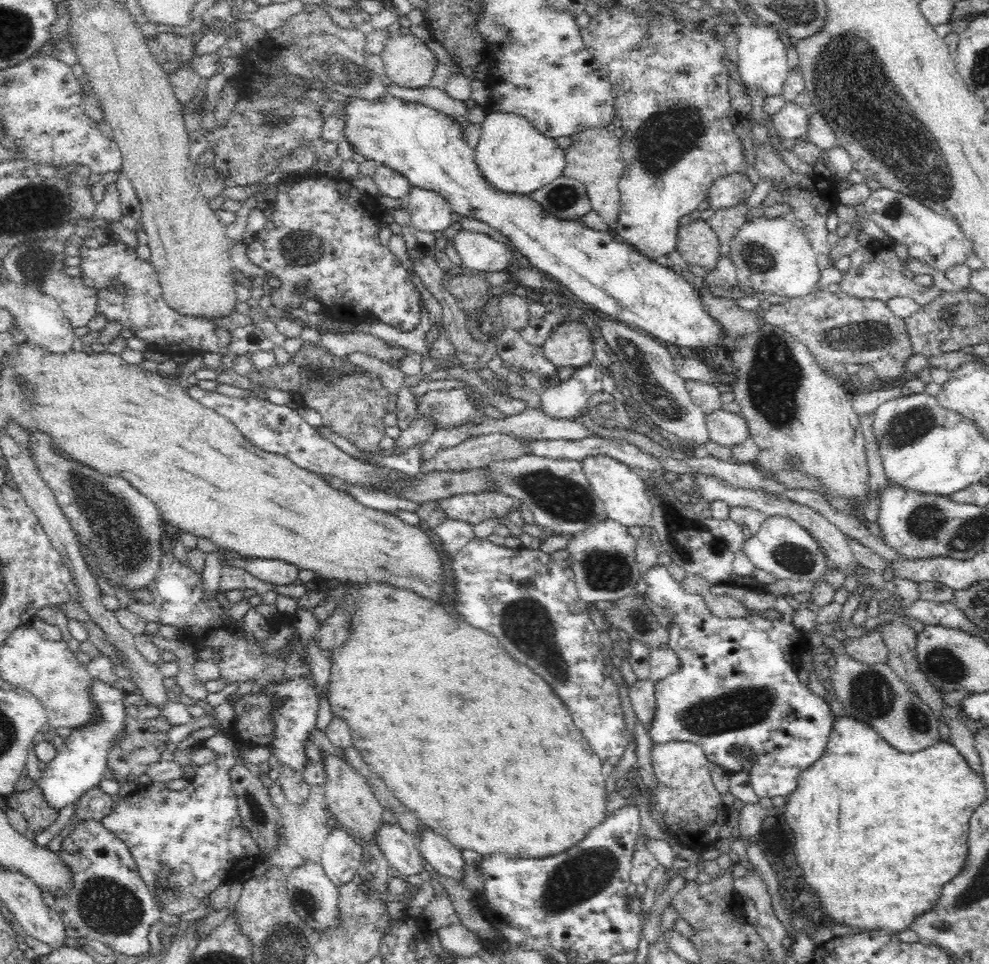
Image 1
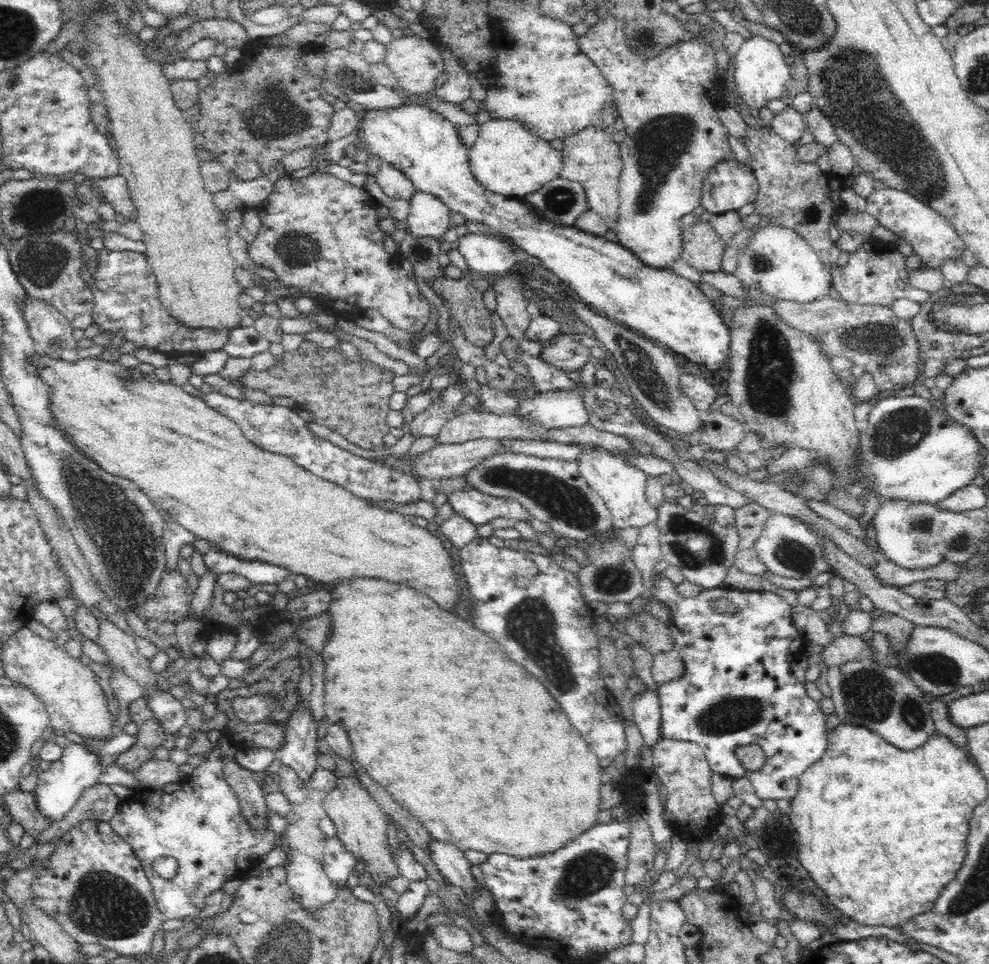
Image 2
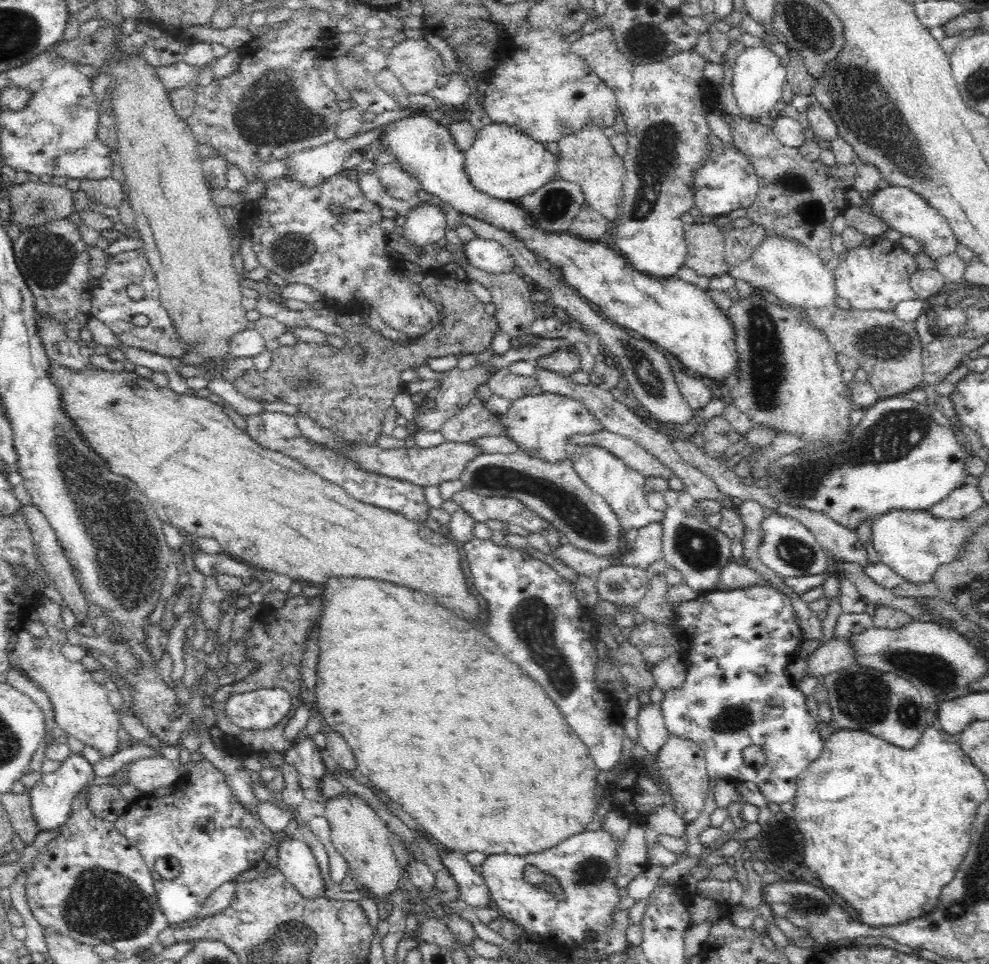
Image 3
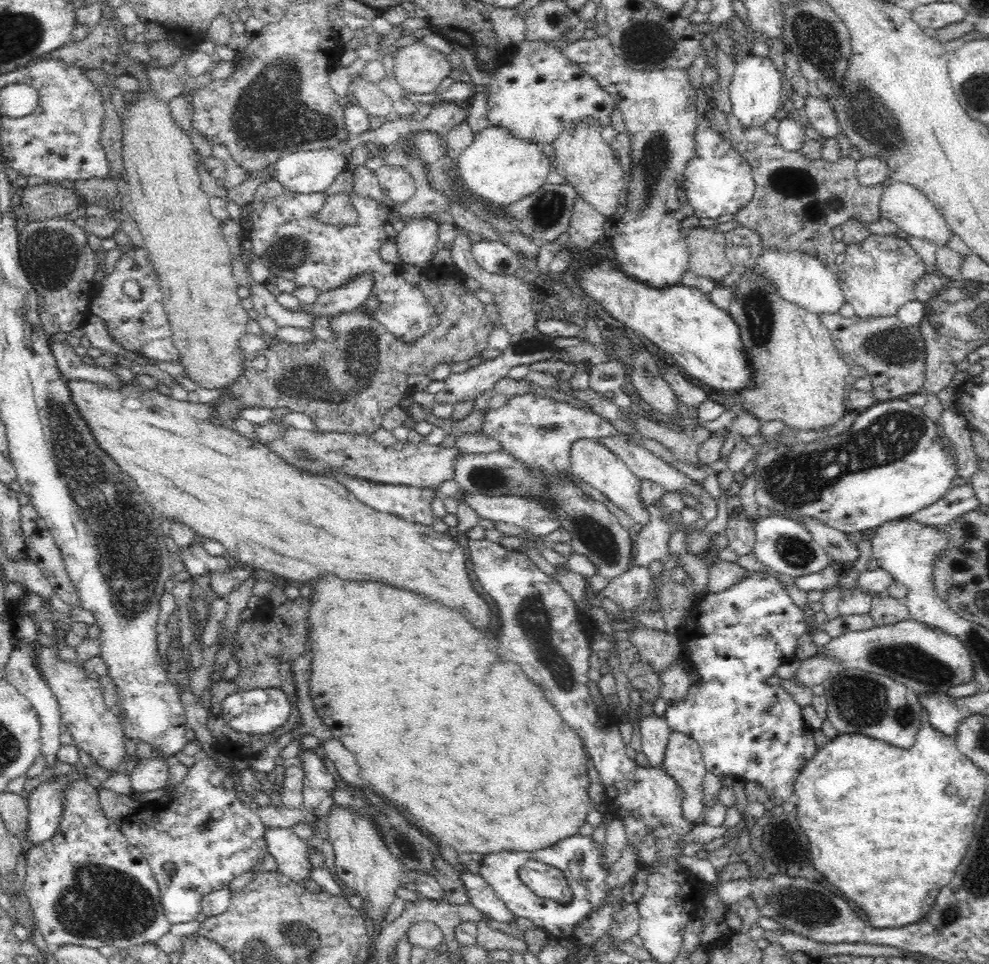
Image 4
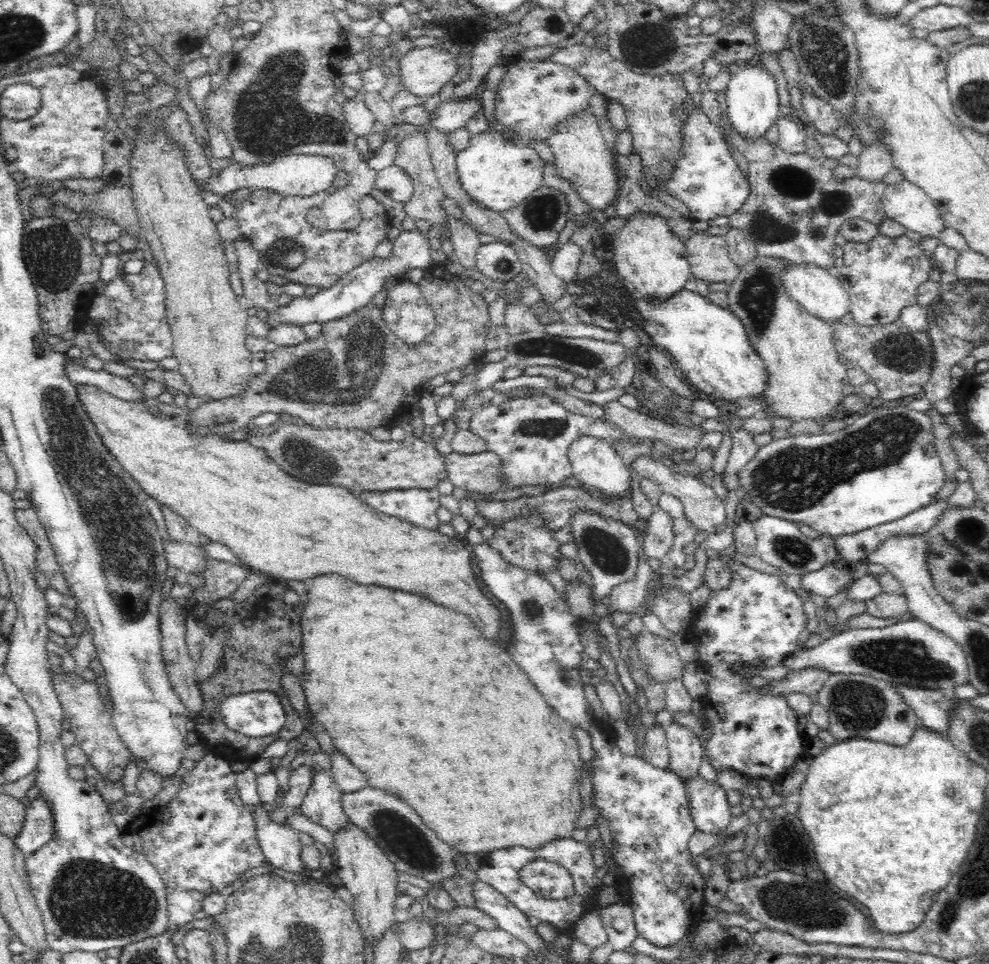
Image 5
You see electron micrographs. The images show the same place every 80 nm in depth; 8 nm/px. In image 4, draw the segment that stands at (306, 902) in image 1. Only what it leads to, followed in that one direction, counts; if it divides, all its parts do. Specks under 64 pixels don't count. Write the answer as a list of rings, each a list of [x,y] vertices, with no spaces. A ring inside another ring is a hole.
[[[268,828],[266,850],[274,856],[277,870],[292,881],[302,885],[311,878],[314,869],[310,862],[307,841],[294,834],[291,829]]]

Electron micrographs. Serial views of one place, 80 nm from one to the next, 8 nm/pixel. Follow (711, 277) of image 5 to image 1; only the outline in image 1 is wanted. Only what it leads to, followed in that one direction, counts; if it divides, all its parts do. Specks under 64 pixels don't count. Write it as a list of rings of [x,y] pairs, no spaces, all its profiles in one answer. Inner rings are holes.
[[[697,219],[690,224],[679,226],[675,236],[678,251],[684,261],[702,266],[706,270],[717,269],[718,262],[724,253],[719,236],[707,221]]]

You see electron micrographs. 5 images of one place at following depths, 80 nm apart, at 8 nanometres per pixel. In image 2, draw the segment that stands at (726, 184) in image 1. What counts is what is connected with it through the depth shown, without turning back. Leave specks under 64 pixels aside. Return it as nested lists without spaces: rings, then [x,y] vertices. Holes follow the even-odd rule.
[[[730,158],[712,166],[704,176],[700,204],[710,214],[722,214],[756,200],[758,191],[753,169]]]

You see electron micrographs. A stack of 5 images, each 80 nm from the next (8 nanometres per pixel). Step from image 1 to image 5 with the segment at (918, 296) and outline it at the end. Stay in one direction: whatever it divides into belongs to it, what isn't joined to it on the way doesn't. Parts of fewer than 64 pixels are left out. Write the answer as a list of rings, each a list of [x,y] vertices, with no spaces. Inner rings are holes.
[[[878,235],[868,242],[847,242],[843,245],[844,265],[834,270],[842,288],[850,296],[850,313],[859,326],[892,324],[904,308],[917,304],[920,284],[929,280],[930,272],[940,268],[935,258],[922,253],[918,242],[906,235],[896,238]]]

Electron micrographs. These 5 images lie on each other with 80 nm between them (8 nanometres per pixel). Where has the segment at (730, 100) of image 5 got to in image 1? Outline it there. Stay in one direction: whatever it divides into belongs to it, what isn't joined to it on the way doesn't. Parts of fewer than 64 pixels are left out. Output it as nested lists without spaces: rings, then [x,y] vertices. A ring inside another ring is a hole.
[[[756,20],[752,25],[738,24],[731,28],[738,35],[737,68],[742,79],[742,86],[757,88],[765,96],[776,96],[783,91],[783,85],[791,69],[788,67],[786,46],[780,39],[779,31],[773,25]]]

